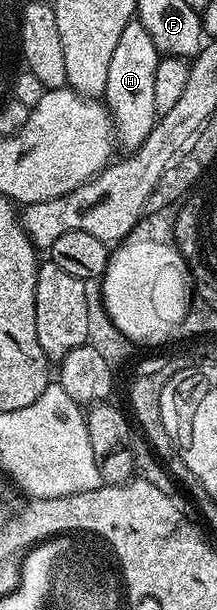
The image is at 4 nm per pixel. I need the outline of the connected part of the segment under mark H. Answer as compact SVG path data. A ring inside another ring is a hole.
M132 19L120 34L112 62L108 66L108 82L104 93L104 103L114 117L114 131L119 145L136 150L148 138L154 128L158 112L155 103L156 68L160 53L156 42L148 35L148 30L138 19Z

